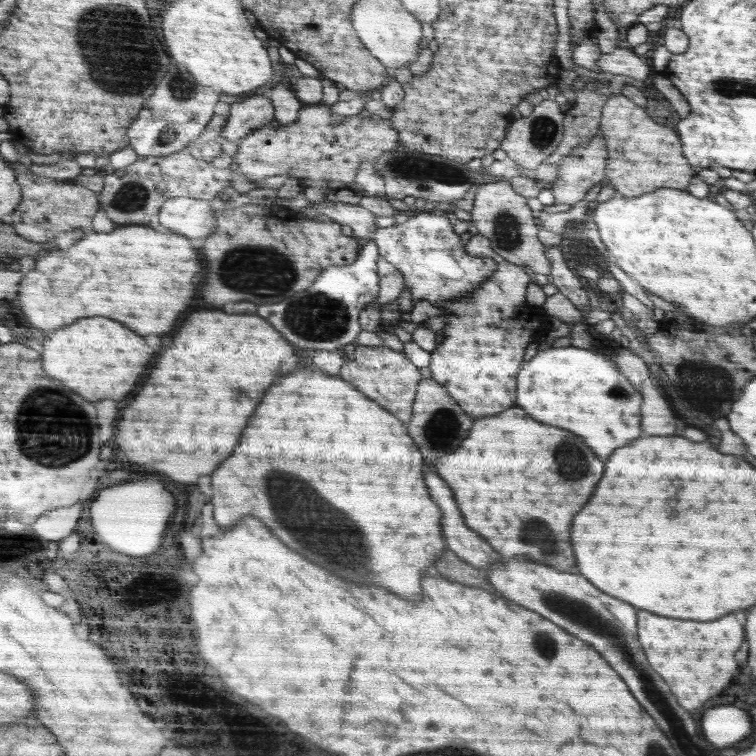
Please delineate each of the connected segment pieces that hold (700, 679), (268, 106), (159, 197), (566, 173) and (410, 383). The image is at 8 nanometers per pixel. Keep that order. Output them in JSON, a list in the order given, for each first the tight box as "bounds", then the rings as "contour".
[{"bounds":[637,609,744,710],"contour":[[[638,609],[637,634],[642,638],[642,646],[646,646],[646,654],[650,654],[650,666],[670,682],[670,690],[678,694],[678,702],[682,702],[686,710],[700,708],[732,682],[738,670],[734,654],[744,642],[744,628],[734,614],[714,622],[690,622]]]},{"bounds":[219,94,276,144],"contour":[[[250,94],[230,105],[226,124],[219,136],[238,144],[258,128],[270,125],[275,117],[276,108],[272,99],[263,94]]]},{"bounds":[101,148,240,230],"contour":[[[188,148],[167,156],[146,156],[128,168],[106,172],[106,186],[101,193],[102,206],[118,226],[146,225],[160,230],[158,213],[168,199],[192,197],[216,200],[222,196],[222,190],[231,187],[231,178],[240,175],[230,168],[216,168],[212,163],[196,160]]]},{"bounds":[551,132,608,205],"contour":[[[597,132],[590,141],[580,143],[574,153],[560,161],[558,178],[552,182],[551,189],[555,203],[576,205],[596,182],[604,178],[608,145],[606,135]]]},{"bounds":[339,345,422,422],"contour":[[[356,345],[352,354],[344,355],[344,364],[339,376],[351,382],[362,394],[391,412],[398,420],[409,422],[419,382],[422,380],[419,368],[410,362],[404,353],[386,346],[367,347]]]}]

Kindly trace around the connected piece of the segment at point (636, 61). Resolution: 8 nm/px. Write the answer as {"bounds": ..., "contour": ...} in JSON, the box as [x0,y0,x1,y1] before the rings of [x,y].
{"bounds":[597,40,651,80],"contour":[[[619,40],[617,45],[618,47],[612,53],[602,54],[597,60],[597,67],[601,72],[623,74],[636,80],[646,80],[651,70],[646,61],[642,61],[633,51],[620,47]]]}

